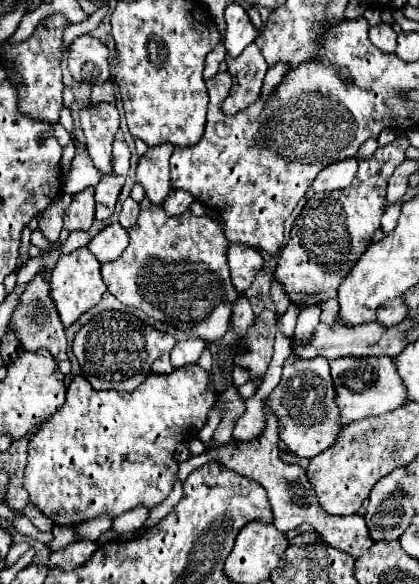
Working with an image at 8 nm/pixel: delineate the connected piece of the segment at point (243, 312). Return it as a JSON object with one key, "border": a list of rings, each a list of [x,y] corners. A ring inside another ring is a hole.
{"border":[[[239,294],[239,298],[233,302],[233,308],[231,308],[231,328],[233,332],[243,338],[247,334],[247,330],[253,326],[255,322],[255,314],[251,310],[251,302],[245,294]]]}

